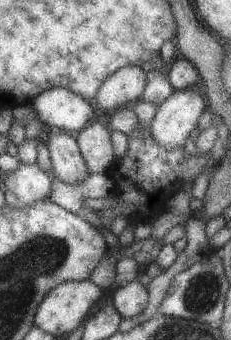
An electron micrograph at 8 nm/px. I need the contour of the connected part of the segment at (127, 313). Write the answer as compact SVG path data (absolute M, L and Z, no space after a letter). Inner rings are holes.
M135 278L126 286L116 286L111 305L122 319L139 315L147 305L147 290Z

